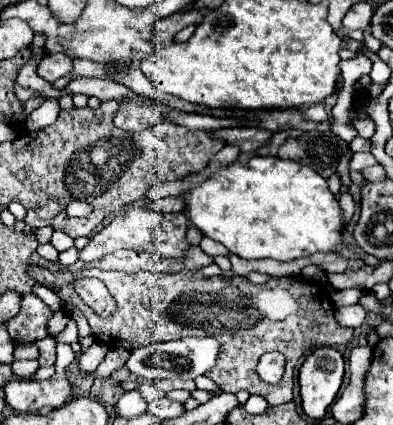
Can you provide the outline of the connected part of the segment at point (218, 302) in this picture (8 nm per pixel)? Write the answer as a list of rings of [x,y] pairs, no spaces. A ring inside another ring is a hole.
[[[34,266],[30,268],[30,276],[34,276],[42,284],[54,286],[58,290],[58,296],[62,298],[64,308],[68,304],[78,306],[84,312],[84,316],[88,318],[92,336],[98,342],[104,342],[106,346],[126,346],[126,350],[136,350],[138,346],[166,342],[166,340],[178,340],[178,338],[186,338],[186,336],[198,336],[198,338],[214,336],[216,340],[220,340],[220,354],[218,354],[216,366],[212,370],[208,370],[206,376],[212,378],[222,392],[236,394],[238,390],[248,390],[250,394],[264,396],[270,406],[286,404],[292,400],[294,366],[304,354],[314,350],[318,344],[320,346],[344,346],[352,338],[352,328],[344,328],[336,322],[334,306],[326,298],[326,290],[322,286],[318,286],[316,282],[298,280],[296,276],[288,276],[288,278],[280,278],[280,280],[272,278],[272,280],[268,280],[268,284],[252,284],[248,278],[242,278],[242,276],[204,278],[200,272],[188,272],[188,270],[182,270],[178,274],[150,274],[150,272],[126,274],[126,272],[106,272],[106,270],[98,270],[98,268],[88,268],[82,272],[50,272],[50,270],[42,270],[42,268],[34,268]],[[80,278],[98,278],[106,284],[108,292],[116,300],[116,310],[112,316],[102,318],[90,306],[86,306],[86,302],[74,290],[74,282]],[[272,350],[282,352],[286,356],[286,372],[284,372],[282,380],[274,386],[262,382],[256,372],[256,364],[258,364],[260,356],[266,352],[272,352]]]

